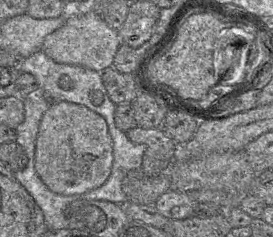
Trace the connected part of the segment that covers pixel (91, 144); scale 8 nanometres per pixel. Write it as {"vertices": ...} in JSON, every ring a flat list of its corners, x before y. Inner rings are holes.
{"vertices":[[51,102,39,125,35,147,35,170,54,193,81,195,102,186,113,165,112,138,103,116,72,102]]}

